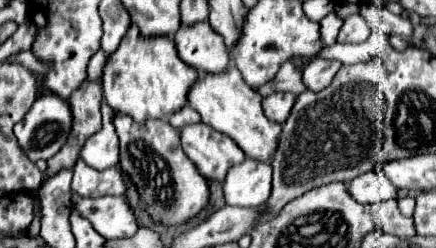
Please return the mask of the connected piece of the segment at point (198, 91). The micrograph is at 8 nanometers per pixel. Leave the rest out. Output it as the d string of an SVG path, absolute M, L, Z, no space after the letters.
M230 64L220 74L206 72L206 74L198 76L198 80L194 82L194 86L188 92L188 104L202 116L204 124L212 126L218 132L228 134L246 152L246 156L270 162L270 158L276 150L276 142L278 142L278 134L280 134L282 126L276 122L270 122L264 116L262 96L256 90L252 90L250 86L246 86L240 70L234 64Z

